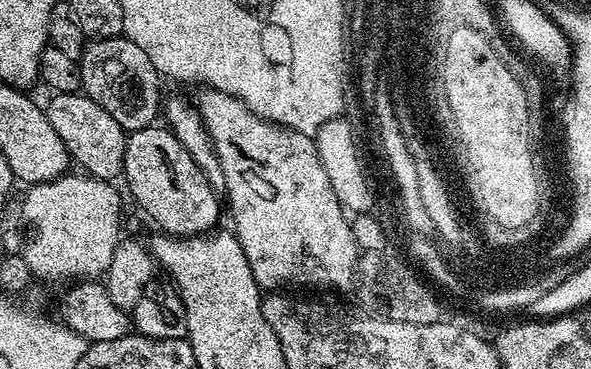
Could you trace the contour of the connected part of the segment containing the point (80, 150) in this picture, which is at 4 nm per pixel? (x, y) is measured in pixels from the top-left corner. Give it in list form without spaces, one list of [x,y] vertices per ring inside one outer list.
[[[84,92],[76,94],[53,94],[50,97],[49,106],[44,107],[47,120],[55,132],[59,132],[59,138],[68,148],[70,155],[82,166],[80,169],[86,175],[102,180],[117,180],[122,177],[124,168],[124,150],[127,132],[95,100],[88,98]]]

